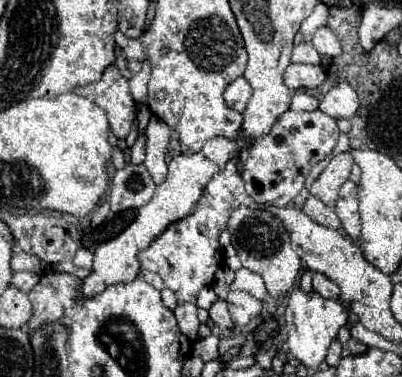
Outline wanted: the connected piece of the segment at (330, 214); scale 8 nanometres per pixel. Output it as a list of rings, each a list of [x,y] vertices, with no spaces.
[[[310,196],[310,198],[304,202],[302,212],[304,212],[304,214],[308,214],[314,222],[318,222],[318,224],[322,224],[322,226],[336,228],[336,230],[340,228],[340,220],[338,220],[336,212],[334,212],[330,206],[326,206],[320,198]]]

